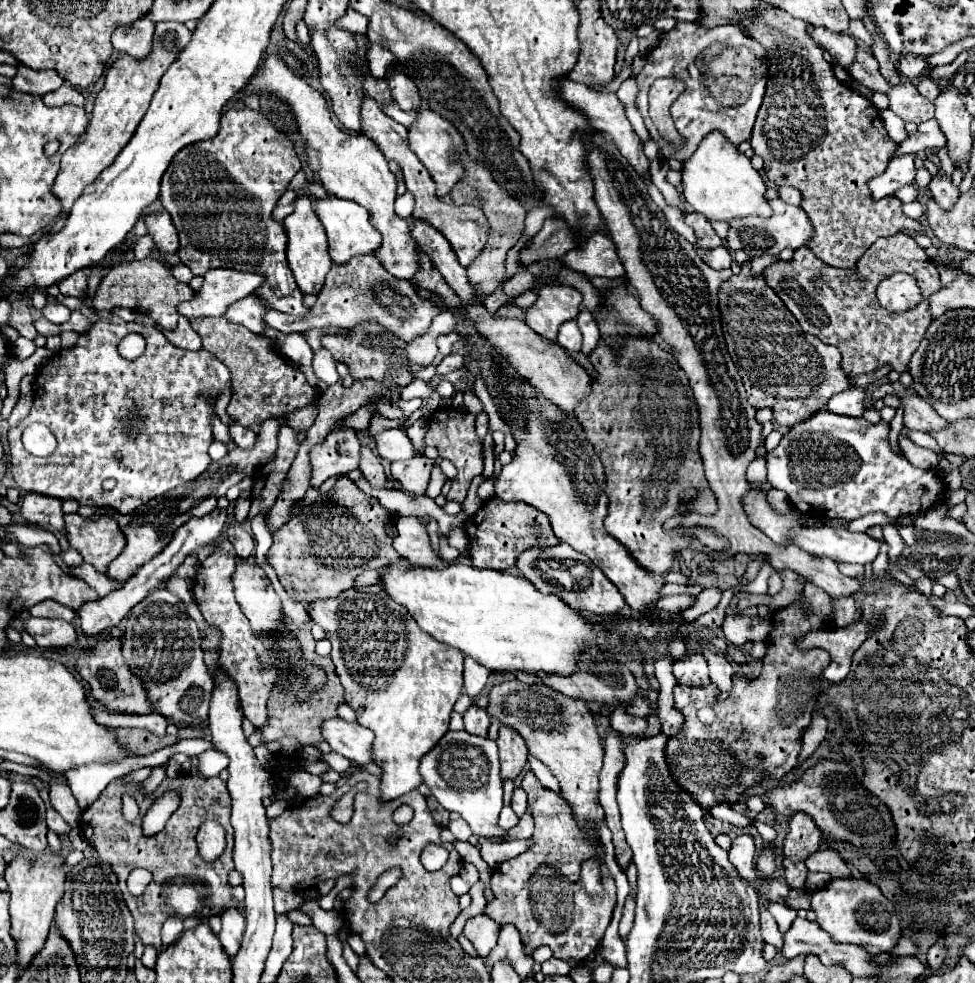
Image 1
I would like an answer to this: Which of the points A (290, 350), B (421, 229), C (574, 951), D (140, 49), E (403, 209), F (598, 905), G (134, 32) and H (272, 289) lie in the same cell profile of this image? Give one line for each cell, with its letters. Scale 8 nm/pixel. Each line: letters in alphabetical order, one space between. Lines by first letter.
A
B
C F
D G
E
H

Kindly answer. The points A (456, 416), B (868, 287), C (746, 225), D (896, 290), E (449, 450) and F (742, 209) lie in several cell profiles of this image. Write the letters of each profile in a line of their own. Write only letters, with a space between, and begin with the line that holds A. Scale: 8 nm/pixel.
A E
B
C
D
F

